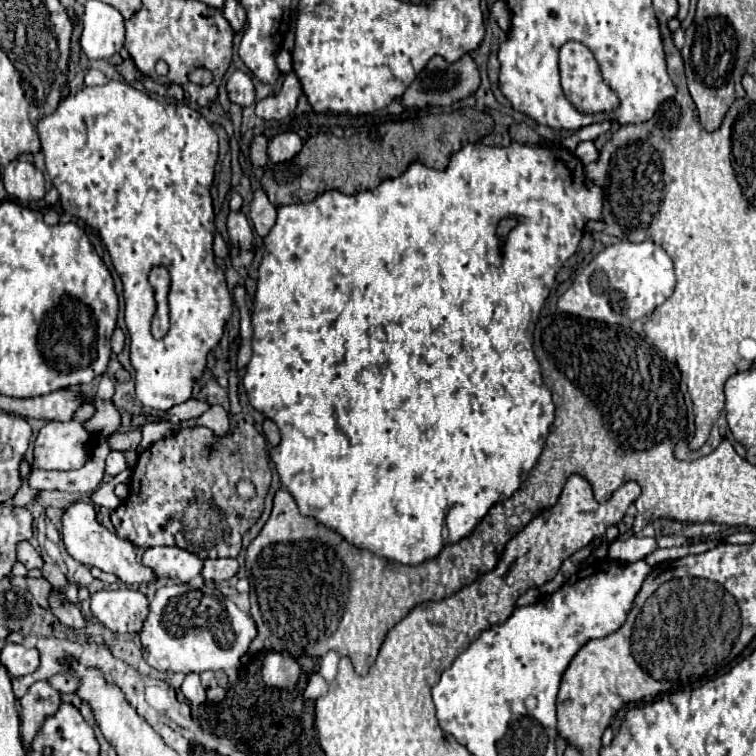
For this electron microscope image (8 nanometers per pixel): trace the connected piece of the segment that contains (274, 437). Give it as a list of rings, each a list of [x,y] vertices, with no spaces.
[[[265,419],[265,423],[263,423],[263,433],[265,433],[267,441],[271,441],[273,445],[281,441],[281,435],[279,435],[279,429],[277,429],[277,425],[275,425],[275,423],[271,421],[271,419]]]

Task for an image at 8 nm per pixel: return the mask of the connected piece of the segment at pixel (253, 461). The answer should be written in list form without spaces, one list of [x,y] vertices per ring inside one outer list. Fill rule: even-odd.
[[[237,425],[233,433],[217,437],[207,427],[187,427],[175,435],[163,439],[157,447],[151,447],[139,455],[139,461],[133,469],[129,481],[129,497],[111,515],[115,533],[121,539],[129,539],[133,545],[149,549],[155,545],[177,545],[189,549],[199,559],[219,559],[219,557],[237,557],[241,551],[241,537],[233,531],[245,533],[261,515],[263,499],[271,485],[269,457],[265,451],[265,437],[259,437],[259,431],[253,425]],[[247,479],[255,485],[255,497],[243,501],[237,495],[237,483]]]

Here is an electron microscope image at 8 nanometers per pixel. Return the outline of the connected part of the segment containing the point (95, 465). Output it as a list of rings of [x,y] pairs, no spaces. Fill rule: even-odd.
[[[99,439],[91,457],[87,459],[87,463],[81,469],[75,469],[75,471],[33,471],[27,479],[27,483],[31,489],[37,489],[37,491],[59,489],[59,491],[67,491],[67,493],[93,493],[103,479],[105,457],[109,455],[109,451],[111,449],[105,443],[105,439]]]

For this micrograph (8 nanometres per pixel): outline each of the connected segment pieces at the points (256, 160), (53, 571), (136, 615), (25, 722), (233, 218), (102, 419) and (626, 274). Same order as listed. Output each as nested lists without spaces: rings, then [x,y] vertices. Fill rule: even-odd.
[[[255,135],[253,143],[251,143],[251,163],[253,165],[267,165],[269,157],[267,157],[267,137],[265,135]]]
[[[45,563],[45,565],[41,567],[41,573],[43,573],[43,577],[45,577],[53,587],[57,587],[59,591],[65,591],[67,577],[65,577],[65,573],[63,573],[55,563]]]
[[[103,589],[91,595],[91,611],[113,633],[139,633],[149,615],[149,601],[137,589]]]
[[[37,681],[27,689],[27,693],[19,699],[19,703],[21,703],[21,743],[25,751],[29,751],[39,727],[43,725],[43,719],[51,717],[57,711],[61,695],[47,681]]]
[[[241,211],[239,213],[229,213],[227,233],[229,233],[231,245],[235,245],[243,251],[253,249],[253,231],[251,231],[251,225],[249,225],[247,217]]]
[[[93,399],[95,403],[95,415],[85,423],[85,429],[89,433],[99,433],[99,437],[107,437],[119,429],[119,411],[111,401]]]
[[[619,241],[605,247],[583,267],[583,271],[575,277],[573,285],[559,297],[557,307],[583,319],[623,325],[627,323],[627,319],[635,321],[653,313],[653,309],[673,293],[673,287],[673,263],[659,245],[651,241]]]

